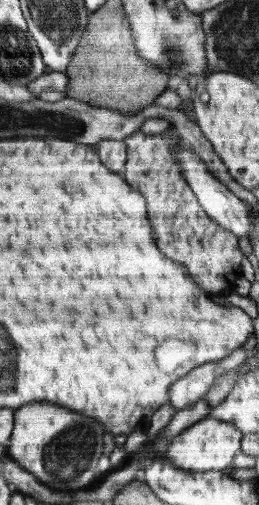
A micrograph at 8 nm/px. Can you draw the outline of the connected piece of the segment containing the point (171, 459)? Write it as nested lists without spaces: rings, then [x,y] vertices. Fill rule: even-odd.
[[[206,416],[171,440],[166,448],[164,458],[173,467],[195,473],[211,470],[230,471],[232,470],[231,462],[234,462],[233,458],[236,458],[235,454],[239,452],[239,446],[242,446],[242,441],[238,427],[219,421],[217,418]]]

